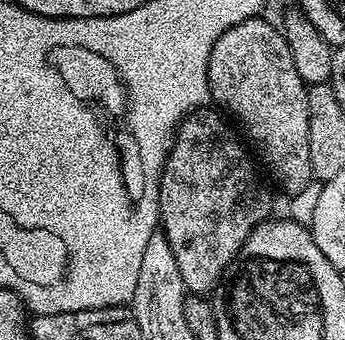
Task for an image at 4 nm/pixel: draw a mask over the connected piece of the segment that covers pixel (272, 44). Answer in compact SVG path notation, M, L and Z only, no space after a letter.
M263 17L246 19L241 25L225 29L217 37L213 53L209 53L207 76L212 100L243 126L242 134L251 138L250 146L259 150L272 177L289 194L301 194L313 183L309 165L308 84L297 73L297 65L293 65L293 53L289 53L282 30L266 23Z

